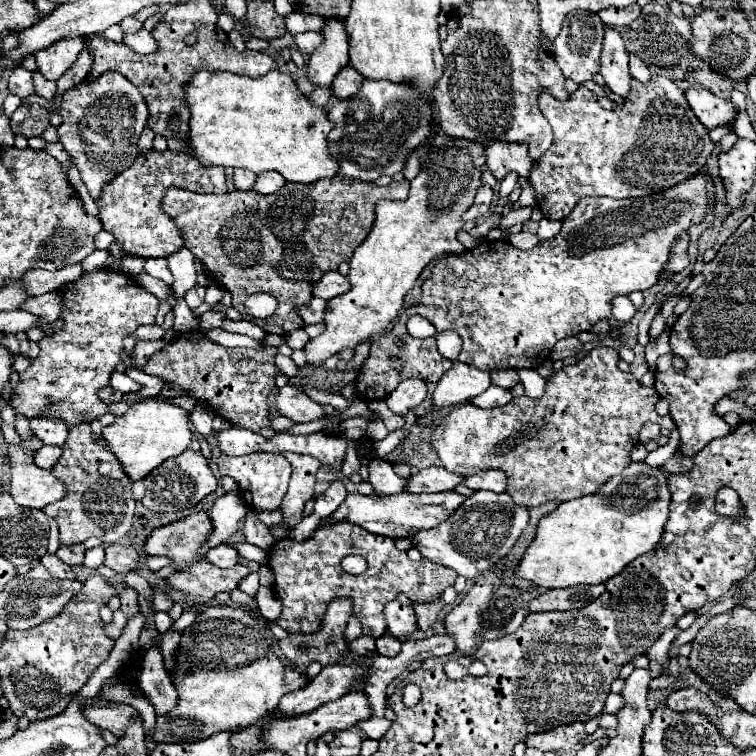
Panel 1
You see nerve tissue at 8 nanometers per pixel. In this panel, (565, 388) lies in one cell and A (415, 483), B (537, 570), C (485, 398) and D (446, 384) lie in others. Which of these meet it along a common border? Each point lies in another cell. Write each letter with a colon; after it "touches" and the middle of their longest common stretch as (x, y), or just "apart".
A: touches (452, 472)
B: touches (600, 488)
C: touches (491, 408)
D: touches (460, 404)

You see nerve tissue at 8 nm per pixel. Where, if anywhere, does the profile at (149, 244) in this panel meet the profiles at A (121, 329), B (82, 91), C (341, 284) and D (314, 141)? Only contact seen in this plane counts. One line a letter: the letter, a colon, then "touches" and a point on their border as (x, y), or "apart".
A: apart
B: touches (115, 177)
C: apart
D: touches (204, 164)

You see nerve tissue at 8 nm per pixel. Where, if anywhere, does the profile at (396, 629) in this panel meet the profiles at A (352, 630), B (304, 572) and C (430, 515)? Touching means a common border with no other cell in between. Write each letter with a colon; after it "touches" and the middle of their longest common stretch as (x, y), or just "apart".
A: apart
B: touches (384, 616)
C: apart

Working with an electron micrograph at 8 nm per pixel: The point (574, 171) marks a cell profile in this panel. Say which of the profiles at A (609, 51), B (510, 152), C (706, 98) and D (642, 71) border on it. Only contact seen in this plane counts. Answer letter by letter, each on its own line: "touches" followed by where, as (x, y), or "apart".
A: touches (629, 89)
B: touches (530, 170)
C: touches (693, 111)
D: touches (641, 81)

